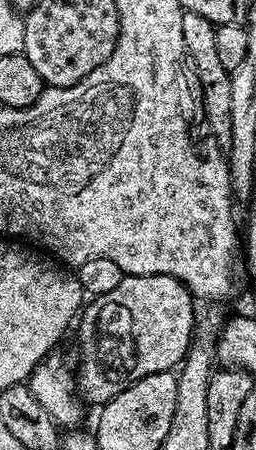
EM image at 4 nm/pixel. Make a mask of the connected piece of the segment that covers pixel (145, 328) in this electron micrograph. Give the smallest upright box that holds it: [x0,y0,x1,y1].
[75,275,195,407]

